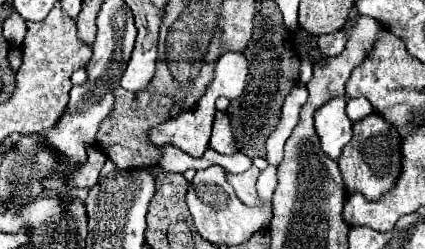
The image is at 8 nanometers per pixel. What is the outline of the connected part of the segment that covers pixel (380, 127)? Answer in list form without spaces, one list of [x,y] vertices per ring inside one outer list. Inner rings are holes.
[[[376,112],[368,114],[366,118],[354,122],[354,136],[344,146],[344,152],[338,160],[344,186],[350,192],[360,192],[368,200],[378,200],[386,188],[392,188],[396,176],[400,174],[400,136],[396,128],[390,128],[386,120],[382,120]]]

